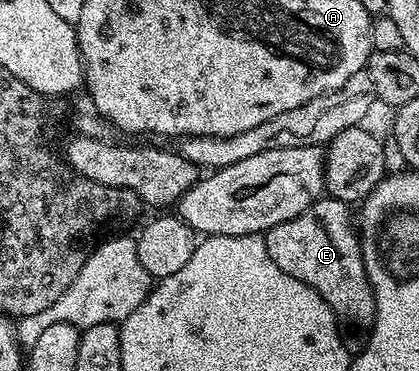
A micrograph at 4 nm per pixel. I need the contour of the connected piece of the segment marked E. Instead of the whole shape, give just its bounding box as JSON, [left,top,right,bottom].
[262,196,376,327]

